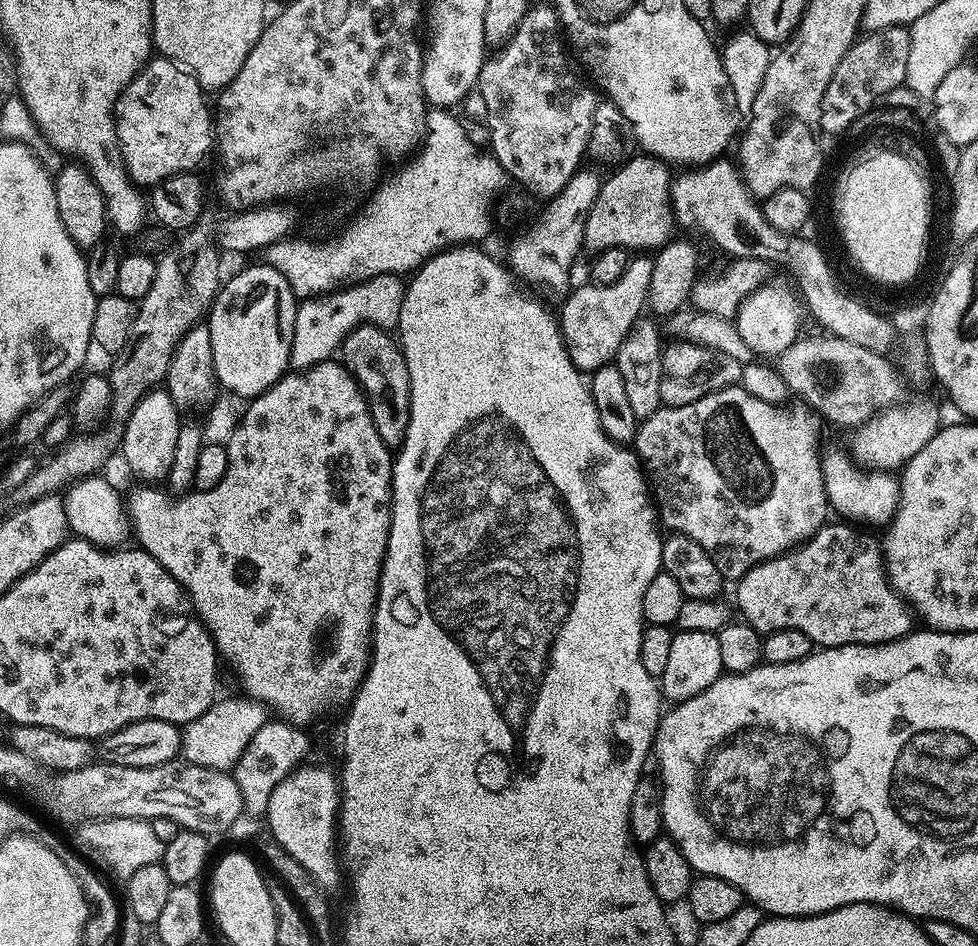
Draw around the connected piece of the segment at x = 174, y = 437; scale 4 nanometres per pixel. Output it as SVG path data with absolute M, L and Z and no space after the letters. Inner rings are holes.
M167 390L147 392L138 402L138 406L134 406L130 418L123 424L122 452L124 448L124 460L140 482L167 481L170 462L174 462L174 446L178 442L181 423L182 413Z

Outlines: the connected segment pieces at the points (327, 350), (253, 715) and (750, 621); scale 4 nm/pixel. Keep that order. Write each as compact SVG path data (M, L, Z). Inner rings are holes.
M371 276L360 284L349 284L337 292L325 292L322 296L304 298L297 303L294 338L292 339L291 363L296 366L311 366L322 360L331 360L344 343L344 337L359 326L369 324L375 328L392 330L400 323L400 299L405 285L401 277Z
M237 695L237 700L217 699L198 718L182 728L182 756L189 764L206 766L219 772L235 769L238 758L242 758L242 750L250 746L250 738L262 730L262 726L270 719L269 709L257 700L249 700L247 696Z
M848 522L832 523L825 523L799 548L792 548L775 556L773 560L754 566L742 579L735 581L735 607L738 612L740 607L744 615L741 616L743 623L761 634L778 630L802 630L802 634L806 634L806 638L810 638L813 645L820 648L837 648L847 644L885 644L907 636L913 631L914 616L888 582L881 541L863 532L868 531L863 527Z

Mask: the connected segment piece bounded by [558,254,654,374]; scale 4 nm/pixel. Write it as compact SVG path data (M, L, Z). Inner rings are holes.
M633 255L626 266L626 274L622 274L618 282L585 282L581 288L573 287L559 305L560 336L564 339L574 366L580 369L581 373L597 372L602 366L615 361L626 334L645 311L650 290L650 273L653 271L651 255Z

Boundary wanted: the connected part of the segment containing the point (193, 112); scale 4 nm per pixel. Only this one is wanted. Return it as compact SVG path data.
M152 58L144 65L144 69L135 76L131 82L126 86L126 90L121 94L116 103L116 133L118 134L118 142L120 143L120 153L124 159L124 165L128 171L128 178L133 184L137 186L155 186L162 183L166 178L177 176L183 172L192 172L204 160L204 155L211 153L214 148L214 116L210 111L210 104L204 101L206 96L205 89L200 87L200 84L194 79L191 72L182 64L176 63L174 60L167 58Z

